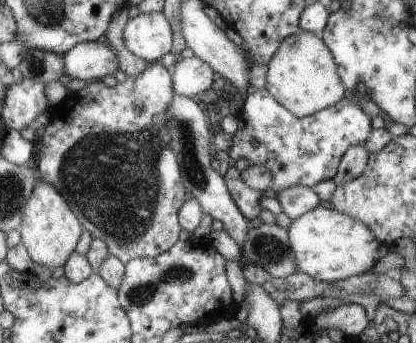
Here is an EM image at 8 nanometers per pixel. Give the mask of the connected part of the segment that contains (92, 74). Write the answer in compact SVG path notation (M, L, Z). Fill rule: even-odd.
M80 42L63 55L65 73L87 82L101 81L105 75L114 75L119 69L119 55L110 44Z

